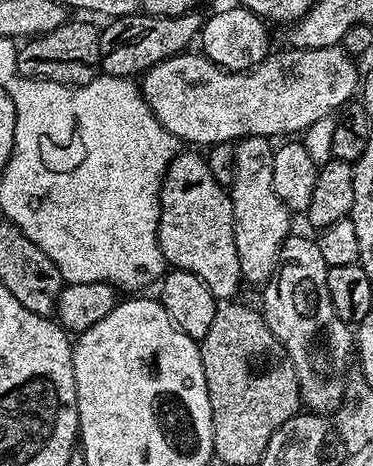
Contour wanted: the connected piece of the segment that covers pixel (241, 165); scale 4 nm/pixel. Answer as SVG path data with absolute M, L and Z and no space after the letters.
M247 135L245 139L237 140L234 148L234 182L228 190L234 210L236 253L240 257L242 277L247 284L262 285L273 276L282 254L282 245L291 234L292 212L282 204L280 197L276 197L276 189L272 185L273 160L274 147L269 138Z

